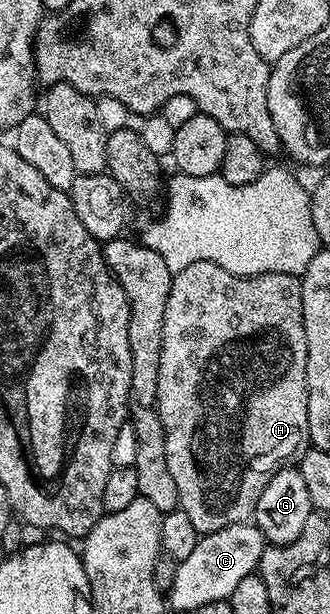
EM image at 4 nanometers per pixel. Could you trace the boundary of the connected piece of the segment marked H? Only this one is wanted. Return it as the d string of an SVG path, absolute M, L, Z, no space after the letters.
M207 259L196 261L184 269L173 272L171 281L171 291L168 293L167 304L164 308L164 333L162 334L162 348L160 349L160 373L156 381L156 397L158 398L158 412L160 421L164 425L164 445L167 451L168 470L172 473L172 478L176 481L176 492L179 494L178 507L184 513L188 513L188 518L192 520L192 525L200 533L219 531L228 525L245 523L254 514L256 501L260 501L260 493L264 493L264 485L272 481L272 477L284 466L293 464L307 450L310 443L310 430L308 429L308 389L306 388L306 338L304 337L304 317L302 316L302 284L299 276L285 275L284 273L264 273L263 275L233 275L228 273L220 265L216 265Z

